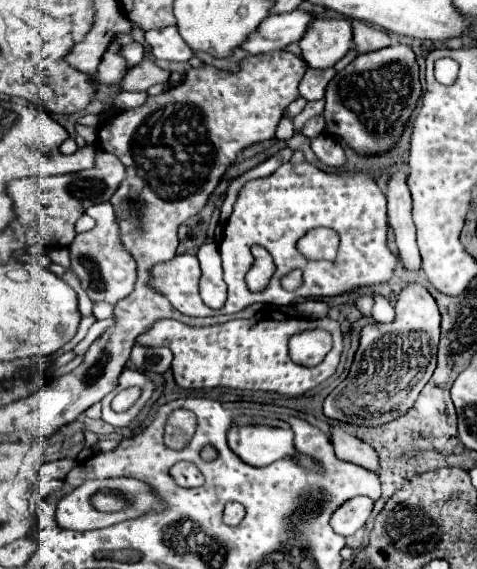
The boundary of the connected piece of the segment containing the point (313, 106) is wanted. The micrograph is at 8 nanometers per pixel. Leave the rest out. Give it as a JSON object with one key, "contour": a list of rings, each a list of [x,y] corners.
{"contour":[[[321,99],[321,101],[309,101],[307,105],[305,105],[305,109],[293,119],[295,121],[295,129],[299,131],[303,125],[305,125],[305,121],[307,119],[311,119],[311,117],[315,117],[315,115],[319,115],[321,111],[323,111],[323,105],[325,105],[325,101]]]}

